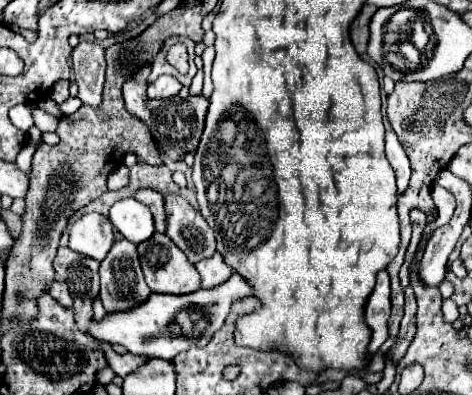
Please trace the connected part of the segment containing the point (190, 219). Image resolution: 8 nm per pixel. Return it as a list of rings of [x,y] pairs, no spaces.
[[[163,194],[165,208],[169,212],[167,220],[167,236],[175,242],[175,246],[187,256],[191,264],[197,264],[215,254],[215,234],[185,198],[177,194]]]

